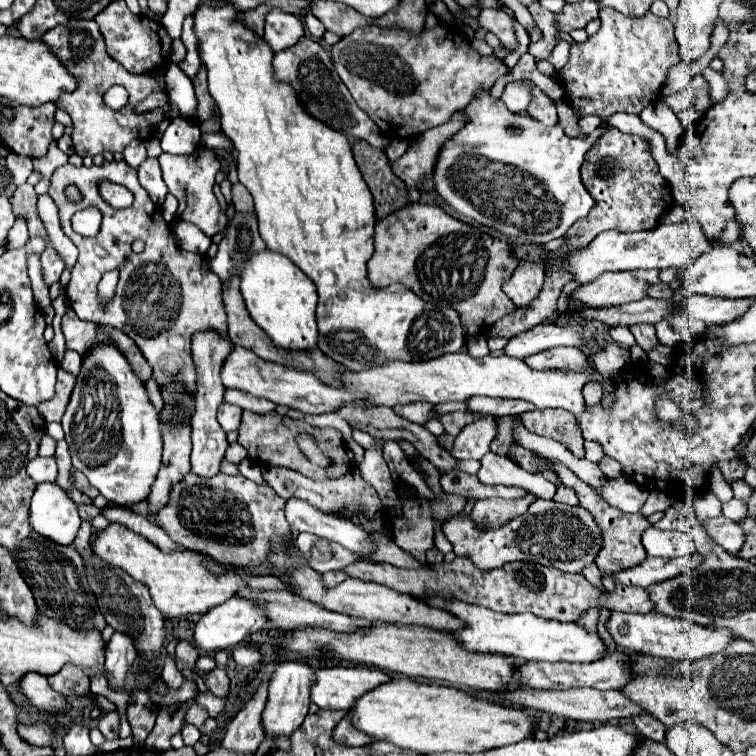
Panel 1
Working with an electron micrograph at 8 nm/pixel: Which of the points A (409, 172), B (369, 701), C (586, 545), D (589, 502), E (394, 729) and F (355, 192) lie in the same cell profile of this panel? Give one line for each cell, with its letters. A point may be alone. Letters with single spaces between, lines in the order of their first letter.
A
B E
C
D
F

